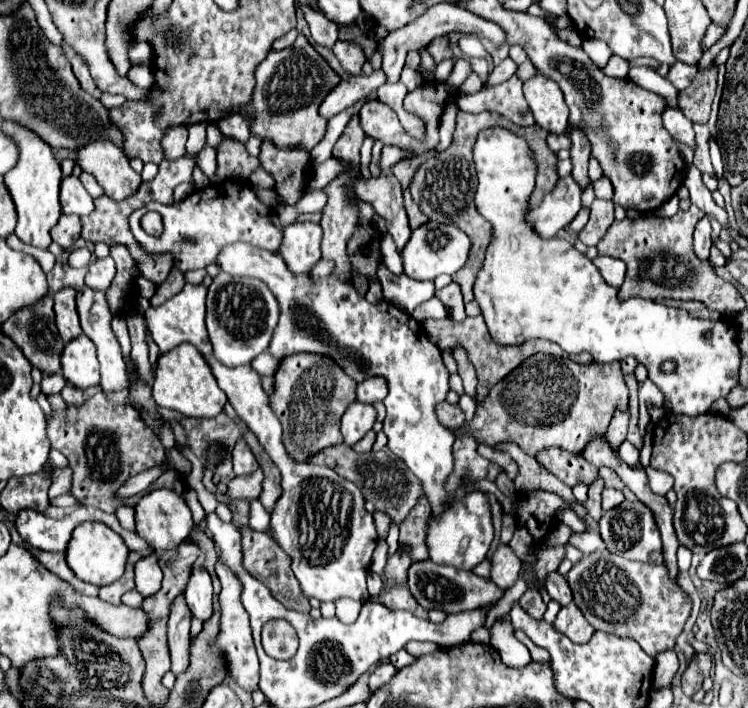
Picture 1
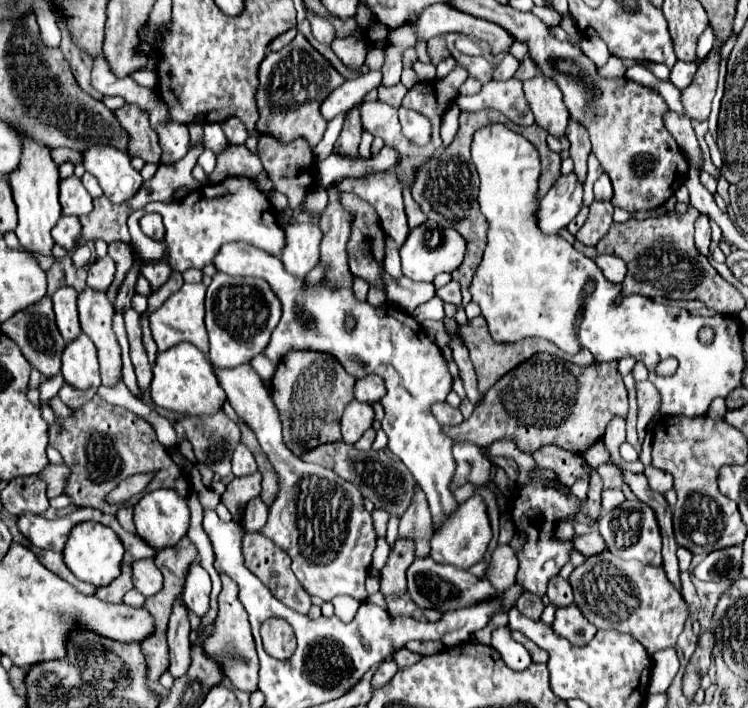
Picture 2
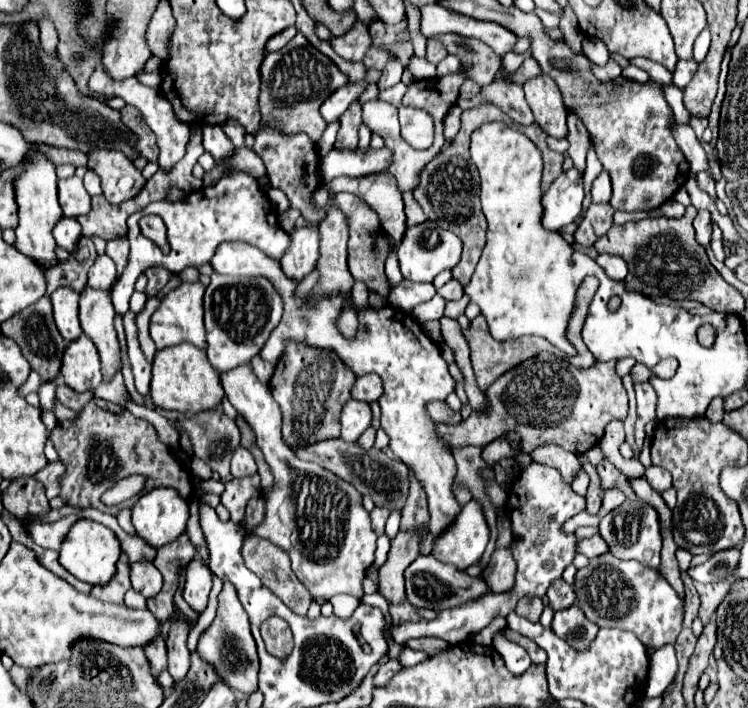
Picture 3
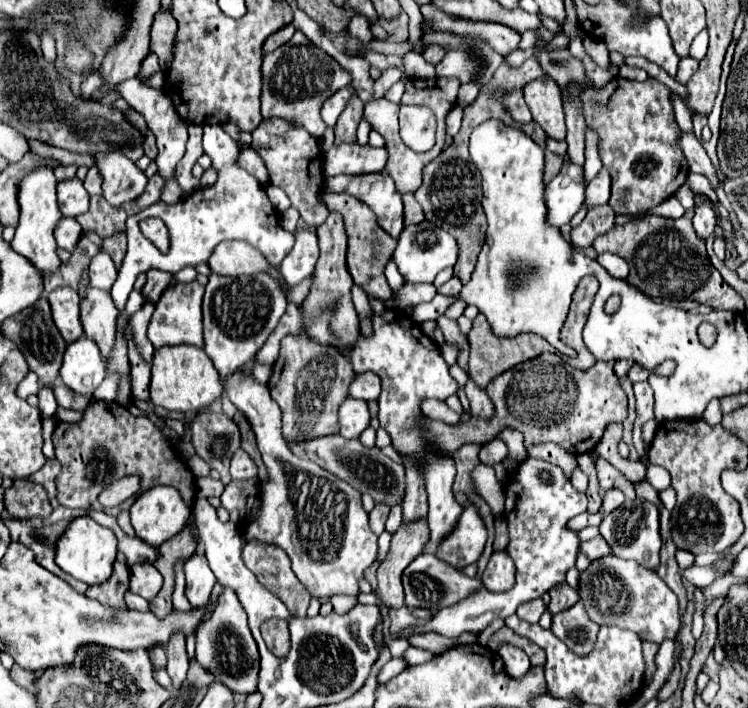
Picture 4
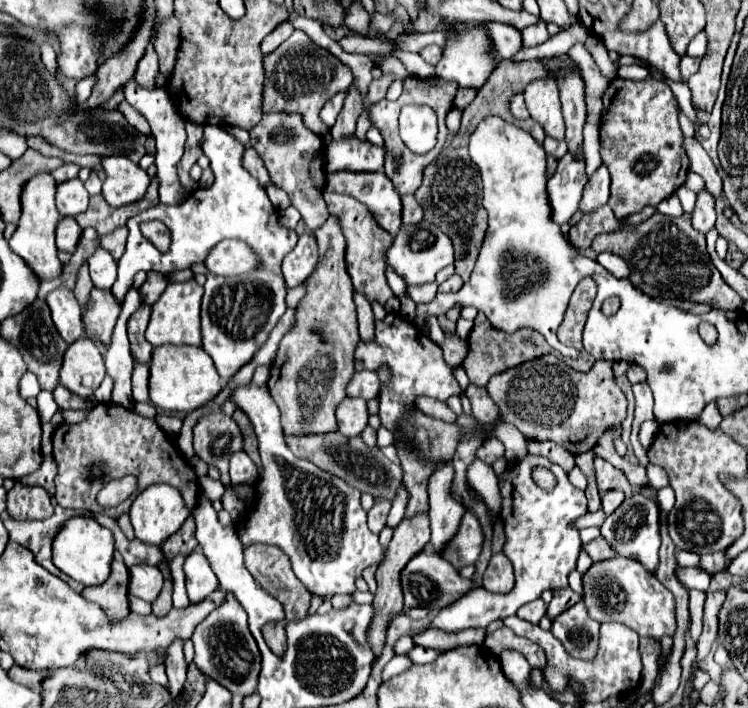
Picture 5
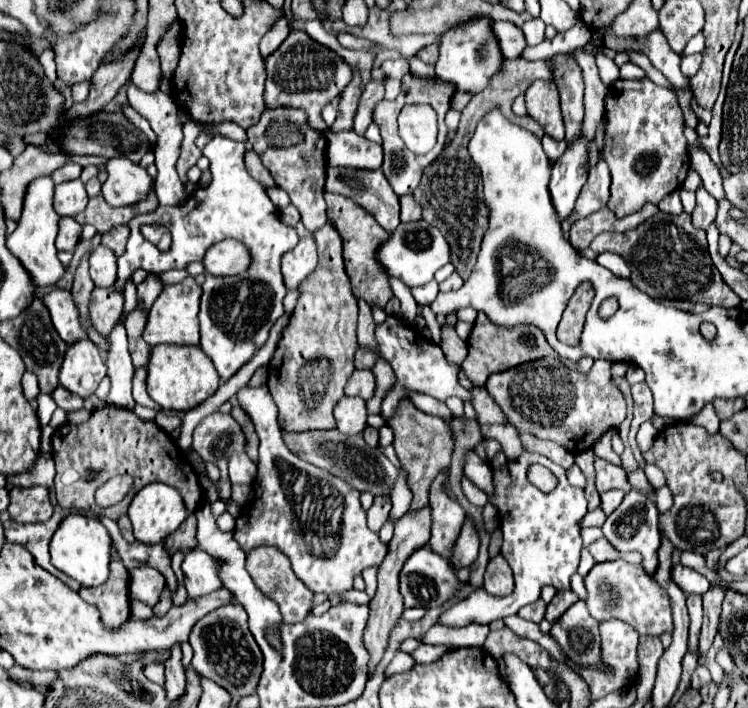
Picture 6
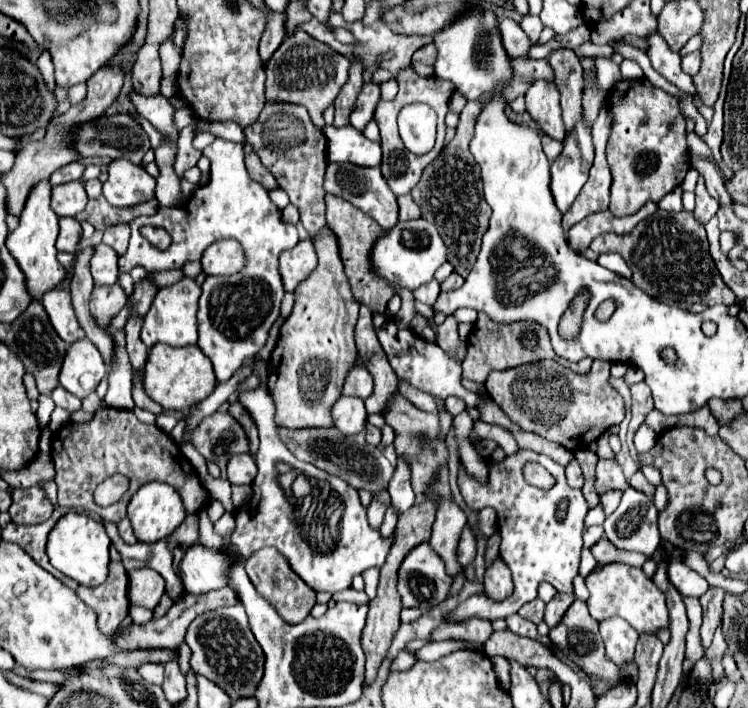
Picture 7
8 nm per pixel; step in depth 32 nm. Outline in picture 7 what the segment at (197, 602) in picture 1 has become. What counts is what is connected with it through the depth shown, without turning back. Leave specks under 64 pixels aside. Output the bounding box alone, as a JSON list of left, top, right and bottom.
[180,544,228,596]

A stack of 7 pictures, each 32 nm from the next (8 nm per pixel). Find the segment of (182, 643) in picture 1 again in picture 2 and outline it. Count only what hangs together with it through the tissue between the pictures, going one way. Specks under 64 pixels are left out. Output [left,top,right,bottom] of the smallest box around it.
[168,598,190,678]

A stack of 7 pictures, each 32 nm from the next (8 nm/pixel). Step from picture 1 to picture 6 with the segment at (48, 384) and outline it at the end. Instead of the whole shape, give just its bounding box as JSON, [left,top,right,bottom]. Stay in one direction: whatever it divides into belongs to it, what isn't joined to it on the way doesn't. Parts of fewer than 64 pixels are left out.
[37,392,58,426]

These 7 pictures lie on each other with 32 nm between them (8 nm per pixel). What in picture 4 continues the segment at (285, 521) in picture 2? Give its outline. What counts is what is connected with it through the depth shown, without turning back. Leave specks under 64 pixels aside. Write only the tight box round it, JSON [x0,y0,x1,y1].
[224,368,378,598]

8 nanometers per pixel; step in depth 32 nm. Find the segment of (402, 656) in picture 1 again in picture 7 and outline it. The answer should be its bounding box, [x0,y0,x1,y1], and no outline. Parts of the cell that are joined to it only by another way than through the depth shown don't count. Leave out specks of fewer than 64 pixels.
[416,640,482,662]

